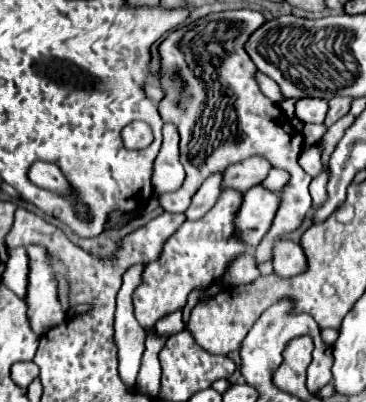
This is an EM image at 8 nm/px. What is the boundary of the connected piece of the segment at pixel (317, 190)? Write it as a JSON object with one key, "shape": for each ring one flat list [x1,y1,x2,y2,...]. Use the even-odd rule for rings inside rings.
{"shape":[[322,171,322,175,318,175,316,179,312,179,310,193,312,193,312,199,314,199,314,203,320,203,320,199,324,197,324,193,326,193,326,183,328,183,326,171]]}

